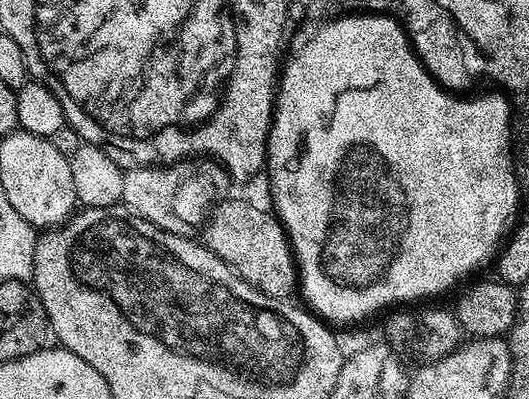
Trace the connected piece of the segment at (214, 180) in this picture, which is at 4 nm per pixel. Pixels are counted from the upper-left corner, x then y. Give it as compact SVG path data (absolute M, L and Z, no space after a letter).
M185 159L175 165L151 165L125 172L122 201L139 217L179 237L195 238L214 206L229 196L230 178L224 166L211 159Z

